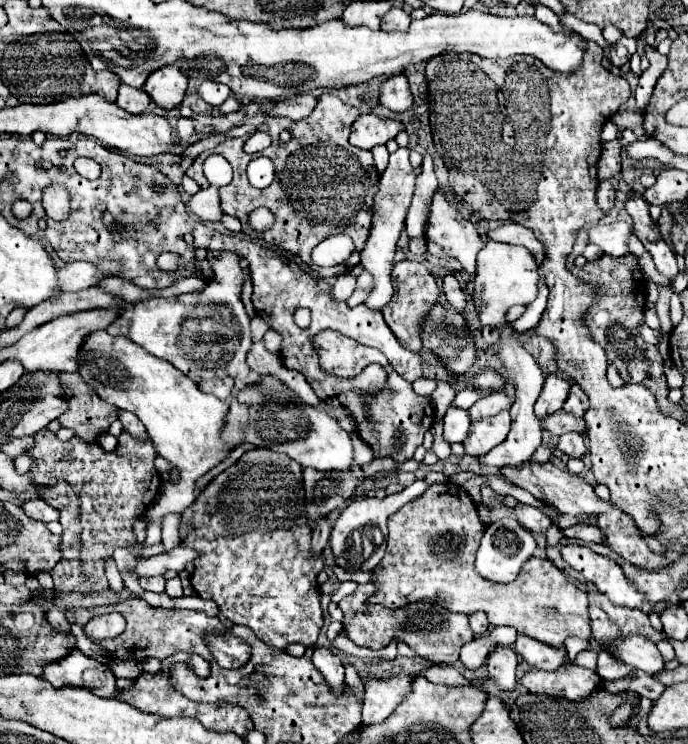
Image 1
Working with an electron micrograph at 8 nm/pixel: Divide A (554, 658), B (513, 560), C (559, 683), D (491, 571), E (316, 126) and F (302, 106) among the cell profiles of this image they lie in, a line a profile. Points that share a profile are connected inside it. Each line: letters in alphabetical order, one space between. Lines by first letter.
A
B D
C
E
F

